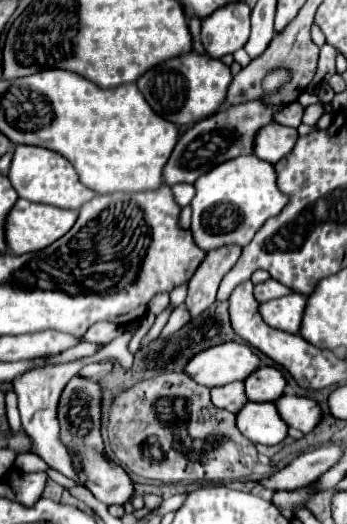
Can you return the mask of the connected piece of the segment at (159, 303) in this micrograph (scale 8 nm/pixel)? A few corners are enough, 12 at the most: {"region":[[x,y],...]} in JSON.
{"region":[[156,295],[148,311],[160,315],[168,307],[168,295]]}

